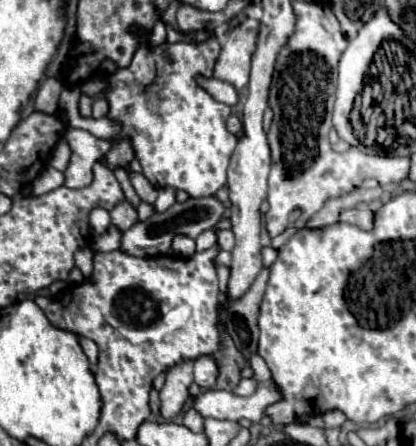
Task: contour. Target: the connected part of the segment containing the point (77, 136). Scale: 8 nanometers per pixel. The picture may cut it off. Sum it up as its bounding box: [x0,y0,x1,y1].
[64,129,114,189]

